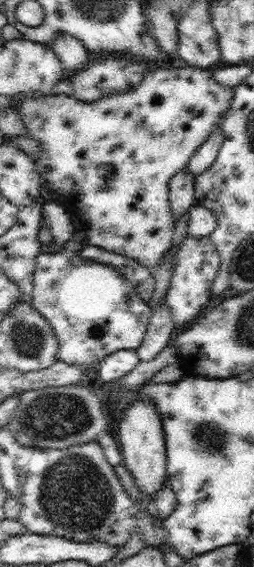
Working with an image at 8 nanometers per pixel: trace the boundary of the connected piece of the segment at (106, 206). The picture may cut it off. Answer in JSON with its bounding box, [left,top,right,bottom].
[16,66,234,270]

